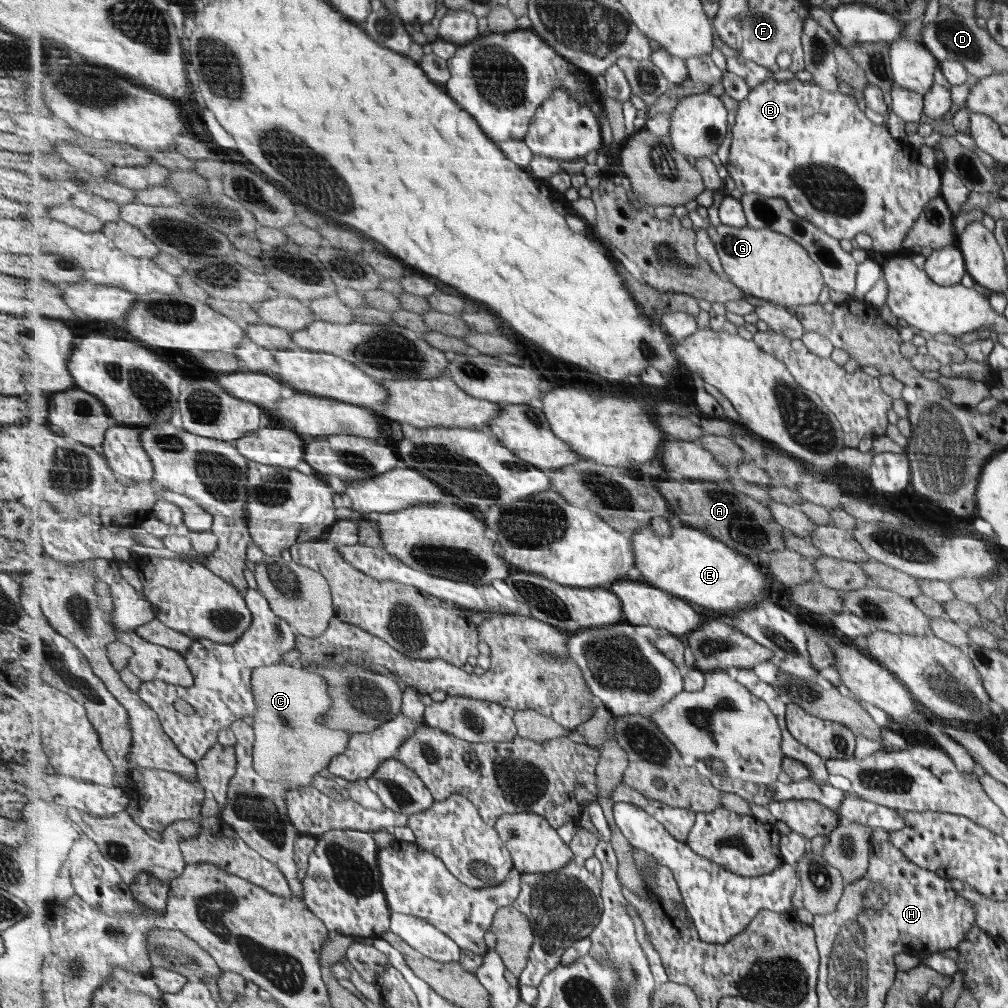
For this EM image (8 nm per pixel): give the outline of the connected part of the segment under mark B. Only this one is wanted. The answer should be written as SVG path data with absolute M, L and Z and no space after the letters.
M769 77L765 82L757 85L751 90L751 94L738 104L738 112L736 114L736 123L731 130L731 144L729 148L729 156L725 166L729 175L731 175L737 183L737 189L744 194L762 194L767 198L784 198L788 205L793 209L795 214L802 216L815 224L823 232L827 232L829 236L833 236L838 240L853 240L857 234L862 233L869 235L873 242L875 252L896 252L902 249L902 242L906 239L906 235L910 233L911 227L918 219L918 214L925 208L927 202L940 196L939 194L939 174L935 169L929 170L918 162L918 152L908 143L893 140L889 136L889 132L883 128L883 124L877 126L873 124L865 112L859 108L857 100L851 95L843 94L839 90L831 92L823 90L814 82L801 82L795 78L788 81L779 81Z

